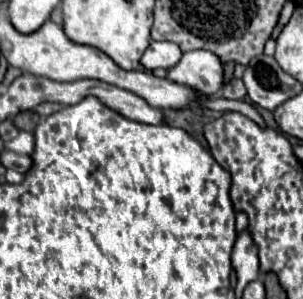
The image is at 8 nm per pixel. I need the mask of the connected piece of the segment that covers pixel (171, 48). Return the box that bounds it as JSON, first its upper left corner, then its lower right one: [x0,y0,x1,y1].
[141,42,183,70]

